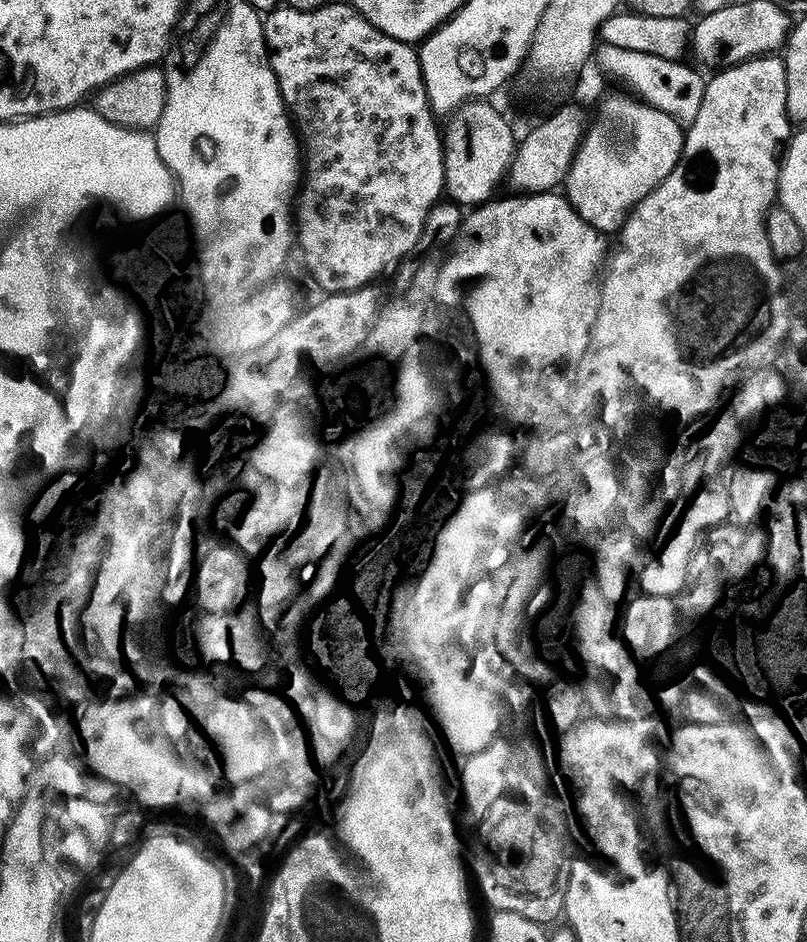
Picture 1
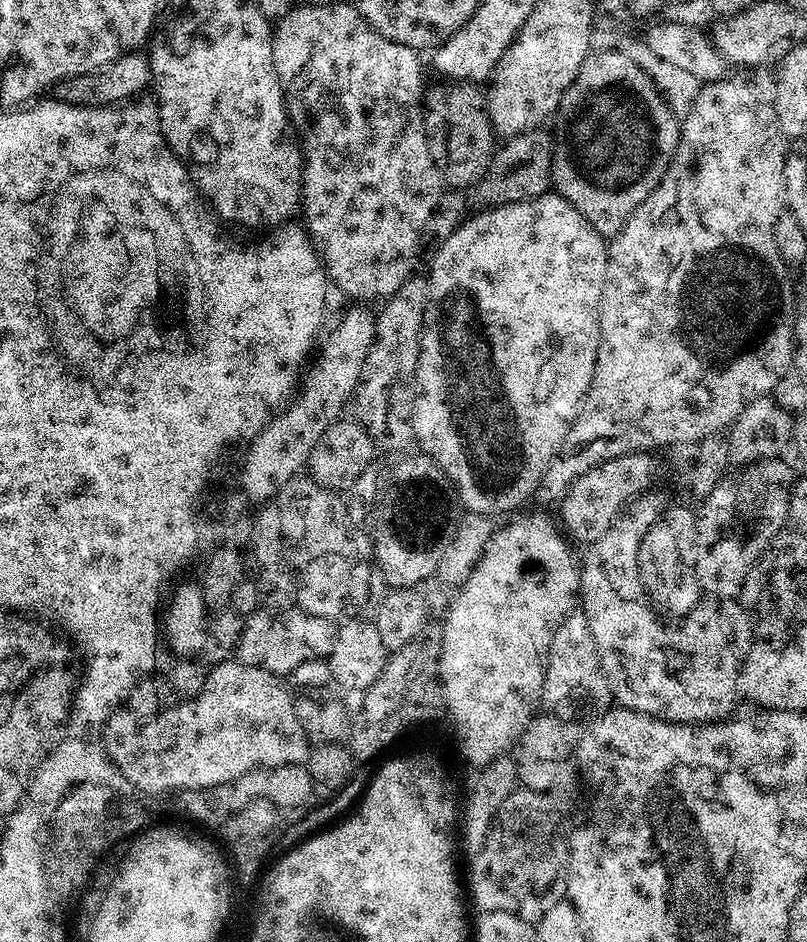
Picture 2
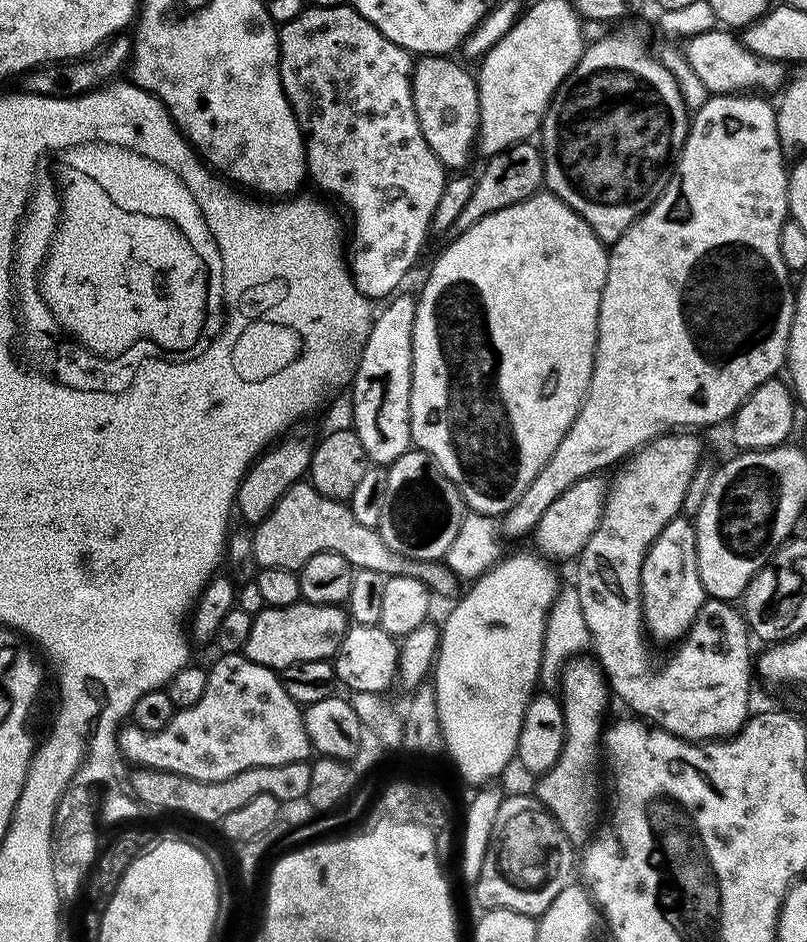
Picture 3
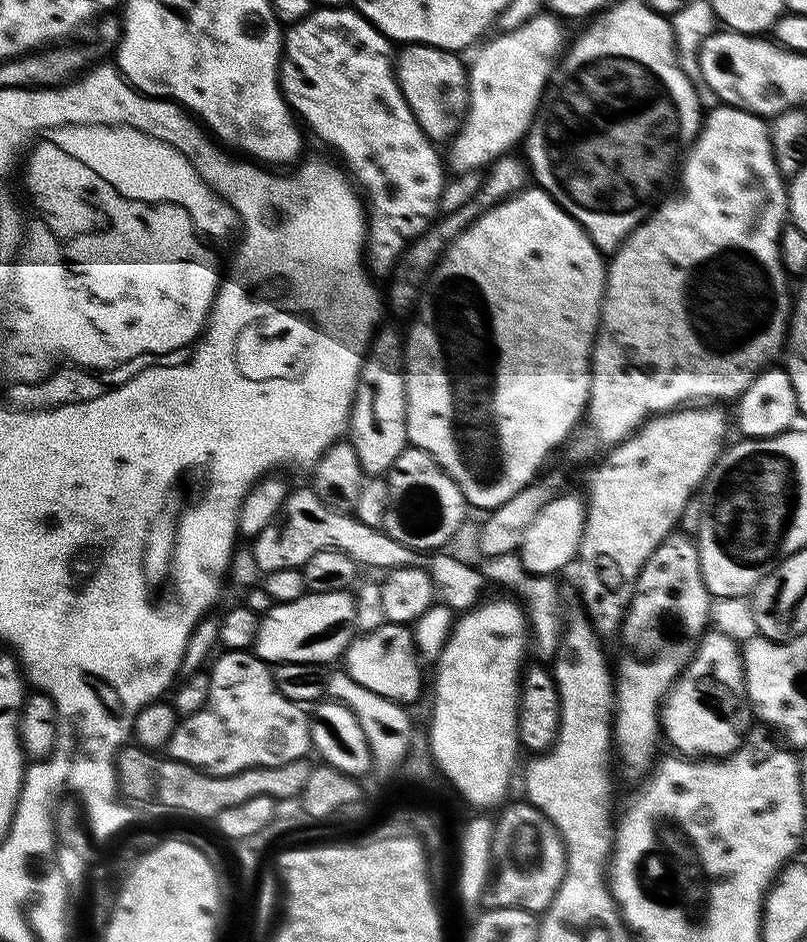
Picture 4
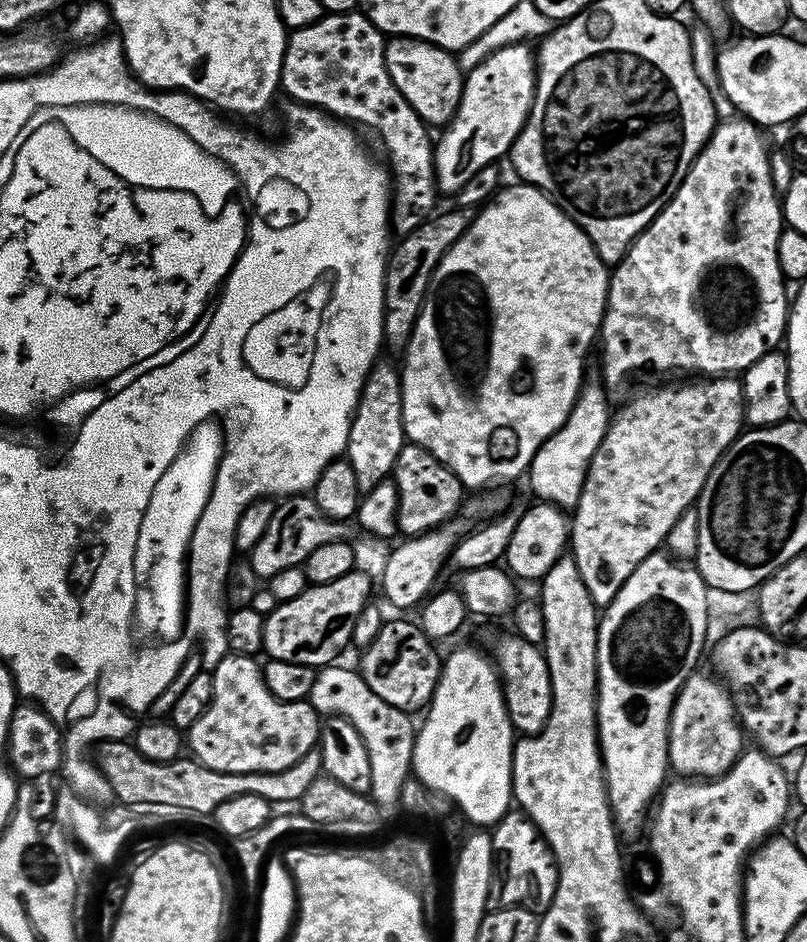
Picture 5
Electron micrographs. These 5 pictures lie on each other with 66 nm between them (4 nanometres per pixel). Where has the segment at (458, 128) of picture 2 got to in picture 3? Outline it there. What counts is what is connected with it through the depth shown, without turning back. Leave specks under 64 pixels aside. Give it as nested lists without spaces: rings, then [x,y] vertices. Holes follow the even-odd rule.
[[[443,56],[419,57],[412,69],[412,93],[419,132],[430,150],[448,170],[464,170],[477,147],[480,124],[479,83],[454,58]]]

